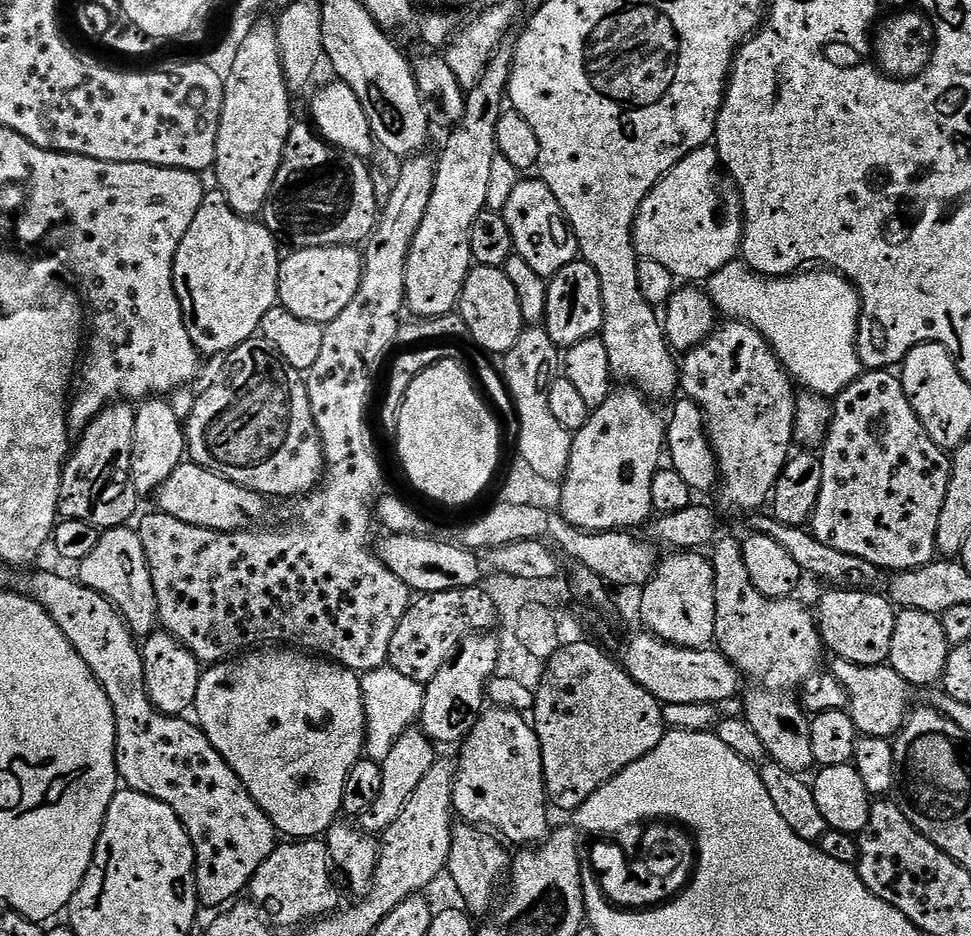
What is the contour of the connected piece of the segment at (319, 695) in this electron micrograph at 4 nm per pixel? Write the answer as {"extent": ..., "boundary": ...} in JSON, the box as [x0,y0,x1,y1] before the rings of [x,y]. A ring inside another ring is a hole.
{"extent":[194,646,366,841],"boundary":[[[268,646],[263,650],[248,650],[235,658],[221,660],[218,664],[205,667],[201,671],[194,705],[195,712],[195,723],[218,750],[220,757],[236,771],[236,777],[239,778],[242,787],[251,794],[256,805],[268,815],[270,822],[276,827],[281,837],[291,838],[293,841],[310,840],[323,837],[327,833],[328,827],[337,821],[342,812],[342,789],[346,786],[346,774],[364,756],[366,716],[362,702],[360,676],[357,673],[342,667],[341,664],[334,664],[327,658],[305,654],[303,651],[293,650],[288,646]]]}

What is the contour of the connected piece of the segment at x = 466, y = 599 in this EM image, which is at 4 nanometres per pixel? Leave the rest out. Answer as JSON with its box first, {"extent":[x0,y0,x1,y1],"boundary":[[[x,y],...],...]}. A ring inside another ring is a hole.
{"extent":[387,587,497,686],"boundary":[[[477,587],[417,595],[408,605],[406,614],[402,614],[402,622],[398,622],[398,630],[394,630],[394,638],[390,638],[387,667],[426,686],[434,674],[442,670],[445,662],[456,655],[456,649],[469,634],[487,633],[491,629],[488,627],[496,624],[497,620],[494,603]]]}

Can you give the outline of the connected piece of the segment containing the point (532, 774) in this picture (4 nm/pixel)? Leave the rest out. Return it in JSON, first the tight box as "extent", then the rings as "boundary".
{"extent":[452,707,550,846],"boundary":[[[489,707],[480,713],[475,726],[459,745],[458,751],[460,751],[460,760],[455,761],[456,777],[452,787],[453,813],[461,821],[487,826],[501,841],[509,845],[512,843],[535,846],[541,843],[550,832],[550,827],[548,828],[550,801],[544,790],[542,750],[536,729],[531,723],[514,709]]]}

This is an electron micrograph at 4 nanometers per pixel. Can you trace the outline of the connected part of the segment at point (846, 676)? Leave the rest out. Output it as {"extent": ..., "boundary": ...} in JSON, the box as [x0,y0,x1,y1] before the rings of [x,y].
{"extent":[830,658,913,738],"boundary":[[[834,658],[831,663],[830,674],[838,678],[847,692],[848,711],[857,733],[874,738],[895,738],[910,715],[906,705],[912,698],[913,687],[888,664],[864,667],[838,658]]]}

